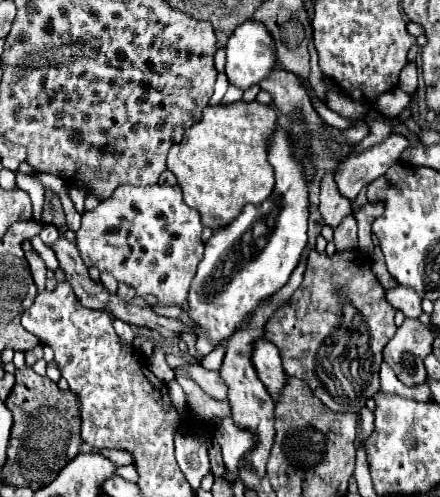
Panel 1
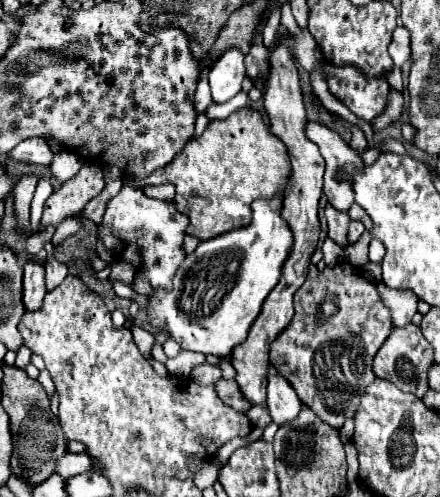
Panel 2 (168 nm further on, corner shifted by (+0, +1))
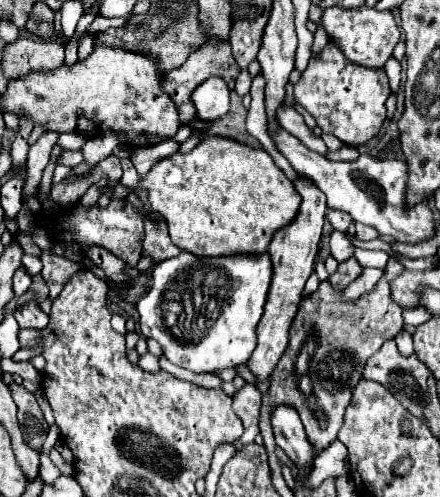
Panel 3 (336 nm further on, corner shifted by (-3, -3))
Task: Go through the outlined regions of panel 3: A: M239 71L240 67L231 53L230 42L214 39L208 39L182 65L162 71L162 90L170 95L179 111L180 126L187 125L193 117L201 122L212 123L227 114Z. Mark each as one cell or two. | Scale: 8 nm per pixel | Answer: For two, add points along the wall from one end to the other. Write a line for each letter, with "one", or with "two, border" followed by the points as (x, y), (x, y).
A: two, border (231, 91), (220, 77), (207, 77), (190, 94), (190, 102), (194, 108), (195, 116)

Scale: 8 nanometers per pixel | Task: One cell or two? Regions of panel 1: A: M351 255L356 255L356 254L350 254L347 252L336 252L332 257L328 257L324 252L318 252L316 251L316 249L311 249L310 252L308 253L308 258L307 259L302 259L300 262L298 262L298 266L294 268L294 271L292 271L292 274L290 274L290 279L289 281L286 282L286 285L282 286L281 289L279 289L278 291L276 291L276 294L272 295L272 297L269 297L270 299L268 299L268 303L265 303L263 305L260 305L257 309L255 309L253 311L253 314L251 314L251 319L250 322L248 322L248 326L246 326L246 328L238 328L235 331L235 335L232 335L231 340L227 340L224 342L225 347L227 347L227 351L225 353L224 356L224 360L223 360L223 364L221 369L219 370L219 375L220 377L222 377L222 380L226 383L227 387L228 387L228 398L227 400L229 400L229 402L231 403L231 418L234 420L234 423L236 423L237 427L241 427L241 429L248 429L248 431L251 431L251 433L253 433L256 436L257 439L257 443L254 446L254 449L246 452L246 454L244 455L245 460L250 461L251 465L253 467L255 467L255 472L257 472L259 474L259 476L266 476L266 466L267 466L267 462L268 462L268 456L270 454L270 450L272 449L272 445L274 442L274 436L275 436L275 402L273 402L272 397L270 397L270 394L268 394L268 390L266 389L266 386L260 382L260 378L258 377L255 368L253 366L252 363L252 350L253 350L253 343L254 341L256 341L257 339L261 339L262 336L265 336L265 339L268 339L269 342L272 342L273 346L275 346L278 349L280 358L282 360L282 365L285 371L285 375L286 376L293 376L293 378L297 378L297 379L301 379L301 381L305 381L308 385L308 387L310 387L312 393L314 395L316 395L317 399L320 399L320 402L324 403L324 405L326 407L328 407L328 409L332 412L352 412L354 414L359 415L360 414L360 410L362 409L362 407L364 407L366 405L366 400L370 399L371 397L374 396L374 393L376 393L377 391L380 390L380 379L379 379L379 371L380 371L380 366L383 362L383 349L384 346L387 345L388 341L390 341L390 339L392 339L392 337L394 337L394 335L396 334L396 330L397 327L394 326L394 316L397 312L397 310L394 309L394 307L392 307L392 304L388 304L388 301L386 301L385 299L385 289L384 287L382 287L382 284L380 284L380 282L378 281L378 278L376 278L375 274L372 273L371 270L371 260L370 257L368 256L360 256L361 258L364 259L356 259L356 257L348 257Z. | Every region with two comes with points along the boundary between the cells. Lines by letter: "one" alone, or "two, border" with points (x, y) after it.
A: two, border (307, 259), (300, 285), (292, 293), (289, 301), (283, 304), (264, 325), (265, 335)

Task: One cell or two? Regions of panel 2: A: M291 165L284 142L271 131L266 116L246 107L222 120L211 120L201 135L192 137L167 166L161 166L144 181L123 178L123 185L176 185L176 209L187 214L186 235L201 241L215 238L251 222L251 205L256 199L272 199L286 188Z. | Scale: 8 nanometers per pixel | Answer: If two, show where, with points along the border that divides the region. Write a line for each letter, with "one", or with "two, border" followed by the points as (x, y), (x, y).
A: one

